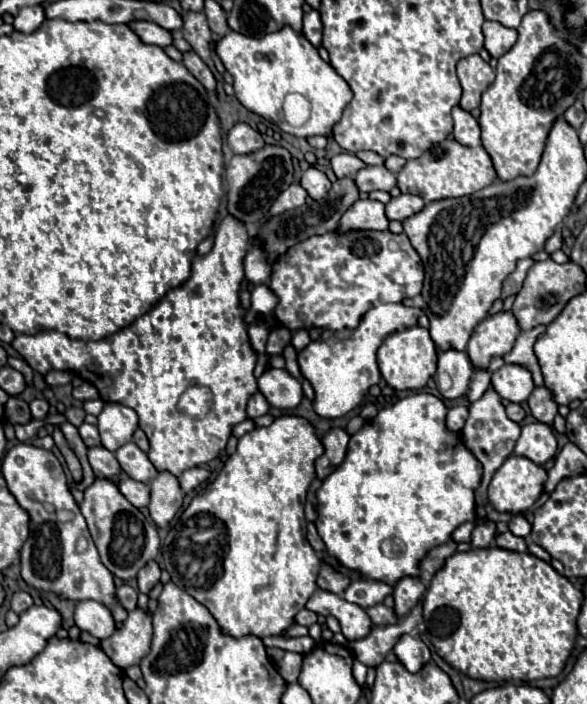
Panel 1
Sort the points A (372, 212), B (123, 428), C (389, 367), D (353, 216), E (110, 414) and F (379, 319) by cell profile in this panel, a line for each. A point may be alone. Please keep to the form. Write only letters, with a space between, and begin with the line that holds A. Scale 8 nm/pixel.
A D
B E
C
F

